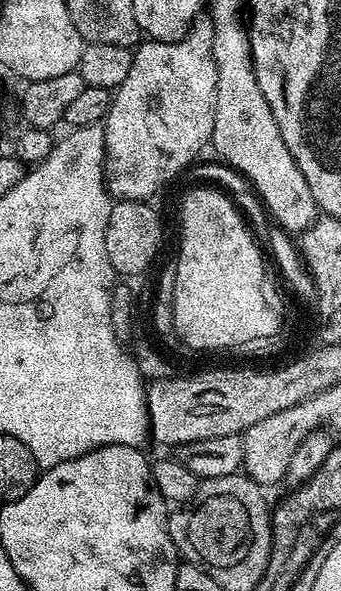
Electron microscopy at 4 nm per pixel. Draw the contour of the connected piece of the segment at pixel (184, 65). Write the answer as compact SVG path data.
M201 16L195 18L192 27L182 35L176 42L157 42L155 40L144 40L135 47L130 64L130 73L122 84L116 87L108 103L108 114L103 120L104 128L104 187L108 189L113 199L125 202L143 202L151 199L151 194L156 194L179 170L184 170L188 165L191 167L197 161L203 146L207 147L212 141L214 132L214 100L216 99L216 88L218 86L218 68L214 64L214 24L211 17Z

